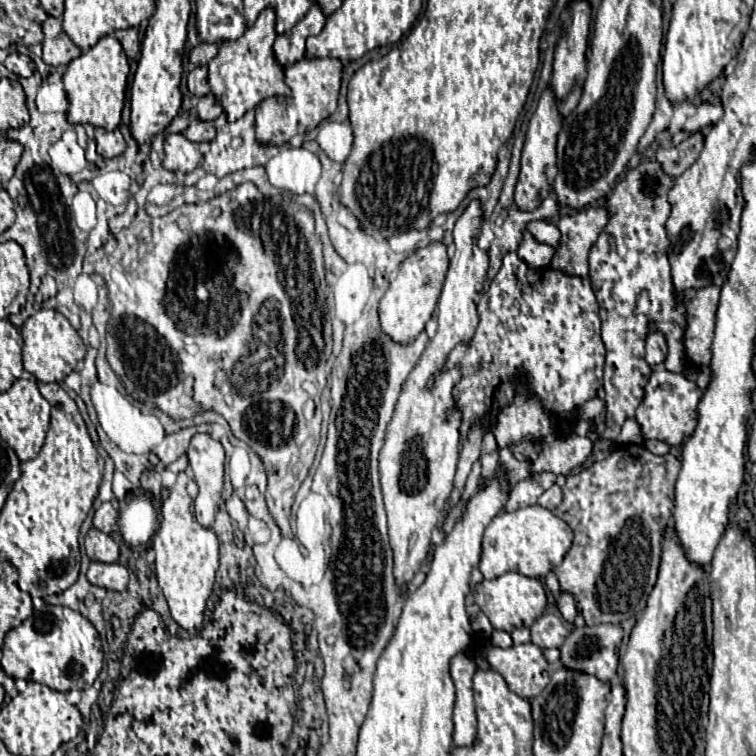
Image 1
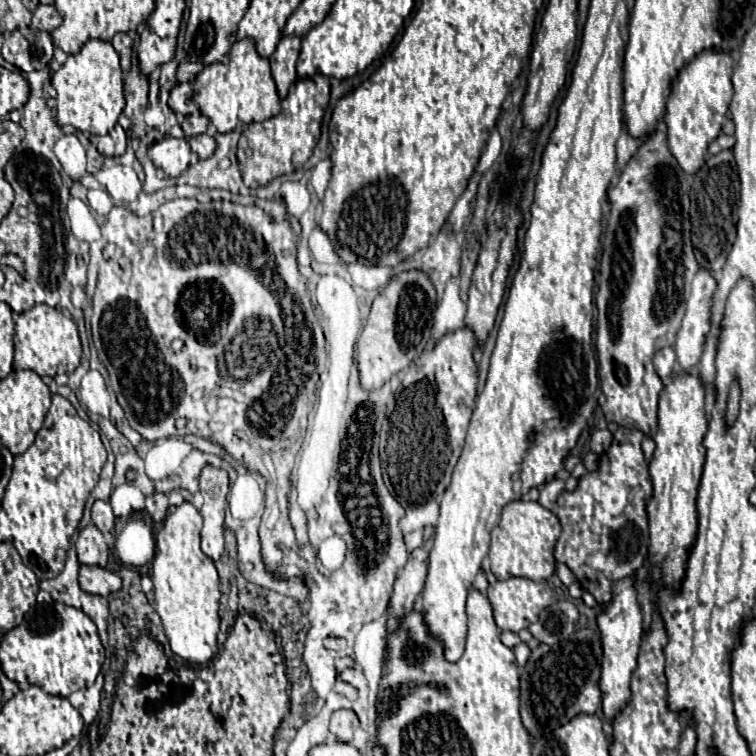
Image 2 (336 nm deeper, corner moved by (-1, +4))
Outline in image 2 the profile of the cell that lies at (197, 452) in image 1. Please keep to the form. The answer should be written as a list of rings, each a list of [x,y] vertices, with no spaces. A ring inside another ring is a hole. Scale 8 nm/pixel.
[[[206,464],[200,474],[200,492],[204,496],[202,516],[202,550],[212,560],[218,560],[224,552],[224,510],[228,494],[228,472],[224,468]]]

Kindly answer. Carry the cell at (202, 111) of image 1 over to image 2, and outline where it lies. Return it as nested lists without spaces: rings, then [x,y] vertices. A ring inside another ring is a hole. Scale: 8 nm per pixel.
[[[188,114],[186,118],[184,118],[184,122],[182,122],[182,128],[184,128],[184,132],[186,132],[186,136],[194,136],[194,134],[202,134],[202,132],[206,132],[206,128],[208,128],[208,118],[204,116],[204,114]]]

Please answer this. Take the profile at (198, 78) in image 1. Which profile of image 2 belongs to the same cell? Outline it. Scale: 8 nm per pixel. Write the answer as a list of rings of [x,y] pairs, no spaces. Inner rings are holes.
[[[180,82],[180,84],[170,92],[168,104],[170,104],[172,110],[178,112],[178,114],[184,114],[184,116],[196,114],[196,112],[198,112],[198,104],[194,102],[192,94],[194,94],[194,84],[192,84],[192,82]]]

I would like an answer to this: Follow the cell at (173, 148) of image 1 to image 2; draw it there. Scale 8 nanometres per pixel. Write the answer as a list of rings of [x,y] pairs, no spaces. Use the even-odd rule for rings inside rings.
[[[166,136],[148,148],[148,158],[156,164],[156,168],[166,172],[166,176],[180,176],[190,164],[190,154],[190,144],[172,136]]]

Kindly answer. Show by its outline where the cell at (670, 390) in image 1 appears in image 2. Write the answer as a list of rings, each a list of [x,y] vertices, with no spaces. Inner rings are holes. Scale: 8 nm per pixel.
[[[700,270],[692,280],[686,314],[674,342],[674,352],[684,374],[692,374],[698,368],[704,348],[704,336],[710,328],[710,298],[714,290],[716,278],[708,274],[708,270]]]

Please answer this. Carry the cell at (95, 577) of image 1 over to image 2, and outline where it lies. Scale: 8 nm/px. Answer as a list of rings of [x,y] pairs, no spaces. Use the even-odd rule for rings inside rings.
[[[82,566],[78,580],[84,592],[98,594],[98,596],[108,596],[112,592],[118,592],[122,586],[120,576],[116,576],[114,572],[102,566]]]

